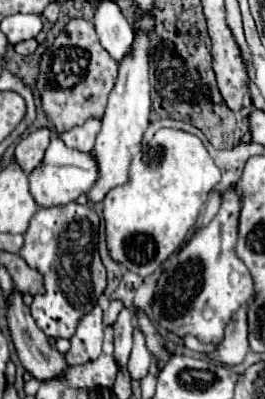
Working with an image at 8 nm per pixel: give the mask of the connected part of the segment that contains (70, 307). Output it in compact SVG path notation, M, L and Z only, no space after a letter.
M77 202L65 204L65 206L53 206L53 208L39 208L35 216L31 218L29 230L25 232L25 244L19 252L19 256L37 270L43 276L45 292L37 294L33 298L31 316L35 318L37 326L49 334L51 338L71 338L83 318L83 314L91 312L97 304L99 296L105 290L105 268L101 264L99 252L97 252L97 238L99 238L99 216L93 208L81 206Z

